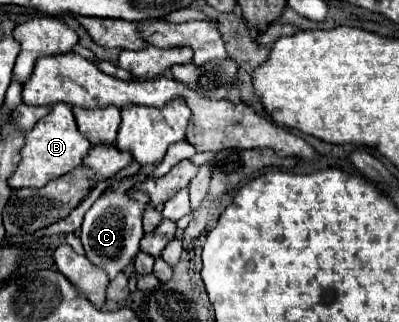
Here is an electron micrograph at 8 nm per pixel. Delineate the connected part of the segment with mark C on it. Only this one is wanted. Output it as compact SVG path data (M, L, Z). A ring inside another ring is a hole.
M138 174L136 178L122 182L114 192L104 194L102 198L98 198L92 204L92 208L84 214L82 234L80 234L84 252L86 252L88 260L94 266L102 268L108 274L110 280L114 280L116 274L120 274L132 262L132 258L140 250L138 248L140 238L144 236L144 230L142 230L142 212L146 208L148 198L142 192L130 192L128 194L128 190L136 184L136 180L144 180L144 174Z

